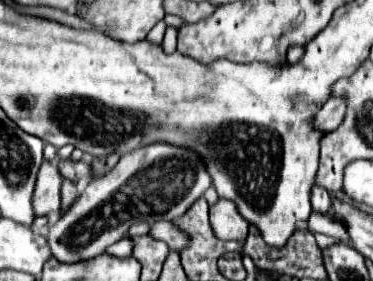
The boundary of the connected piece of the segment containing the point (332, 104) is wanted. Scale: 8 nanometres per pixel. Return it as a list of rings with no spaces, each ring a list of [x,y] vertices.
[[[330,98],[318,110],[318,114],[312,118],[314,130],[320,130],[322,134],[328,134],[328,132],[336,130],[344,120],[344,110],[346,110],[346,102],[342,98]]]

